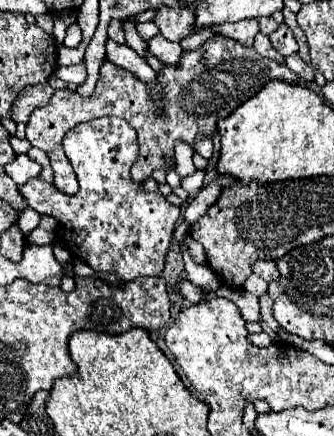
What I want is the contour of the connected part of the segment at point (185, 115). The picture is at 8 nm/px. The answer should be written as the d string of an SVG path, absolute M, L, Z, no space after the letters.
M217 35L207 39L199 49L183 53L177 67L163 67L163 71L159 73L159 81L163 85L163 107L167 115L157 115L155 105L149 97L149 87L129 71L113 65L111 61L105 61L101 65L99 81L91 97L79 97L75 91L69 89L57 89L45 107L31 113L31 119L27 123L27 141L49 155L51 167L55 171L53 185L61 193L73 195L79 189L77 177L61 149L61 137L79 123L97 119L101 115L121 117L137 131L139 155L131 167L131 175L133 179L137 179L137 183L143 183L145 177L149 177L155 169L163 169L165 173L169 171L165 155L173 155L175 141L183 139L193 145L199 131L199 117L201 135L211 137L217 131L219 117L229 117L241 103L251 99L257 91L261 91L261 87L265 87L265 83L273 79L291 85L301 83L301 77L293 73L287 65L257 55L251 45L241 45L239 41Z

